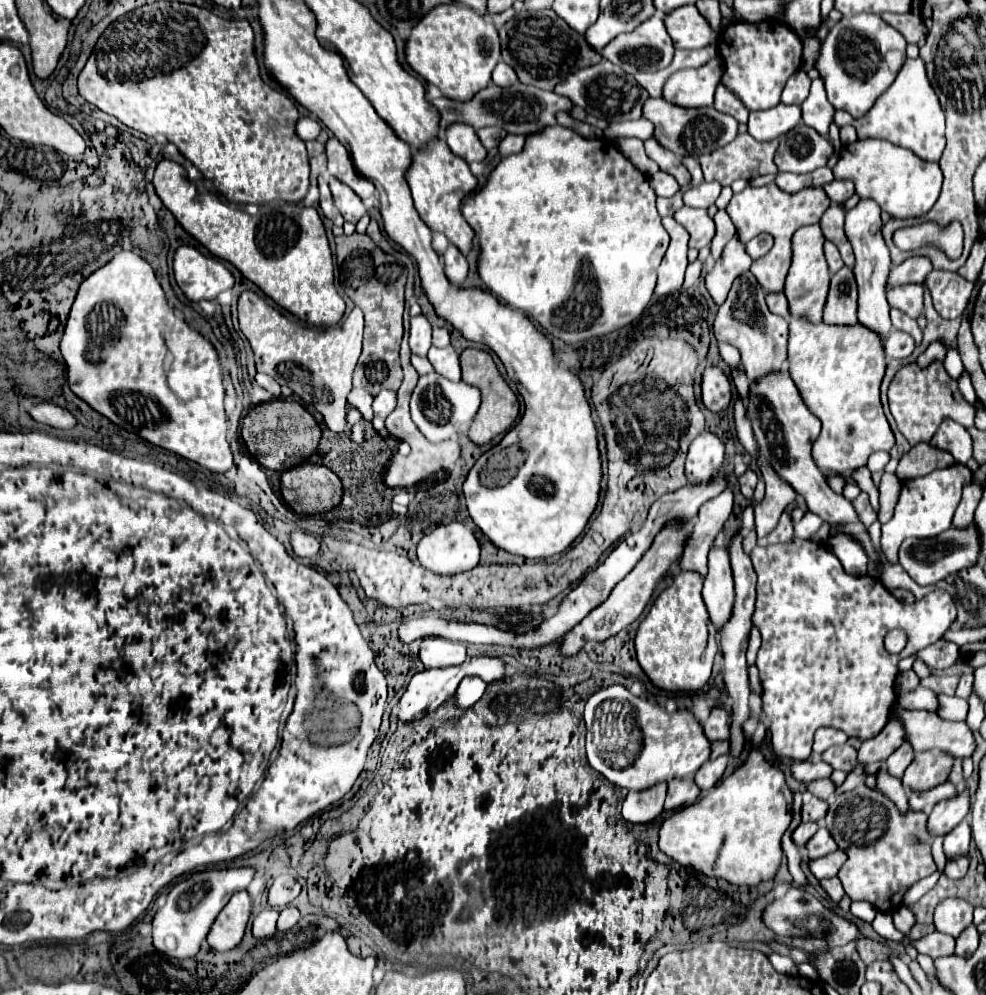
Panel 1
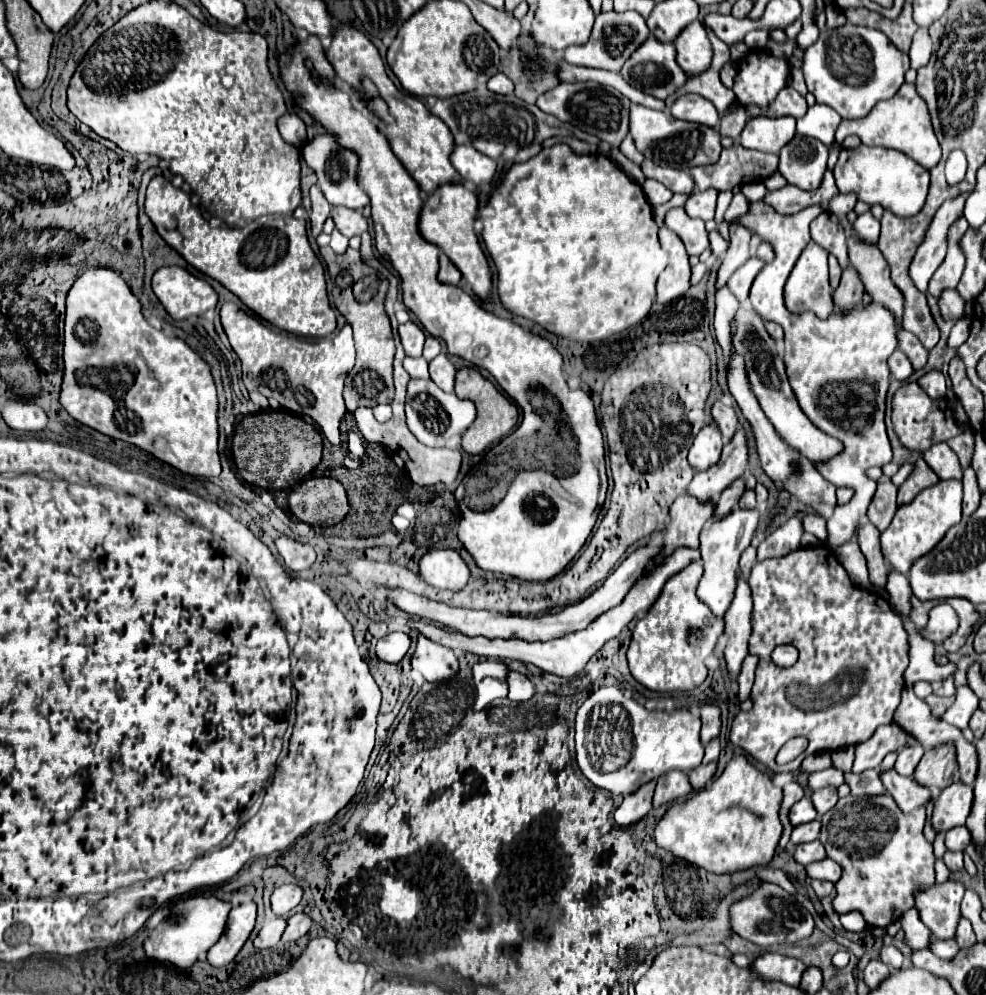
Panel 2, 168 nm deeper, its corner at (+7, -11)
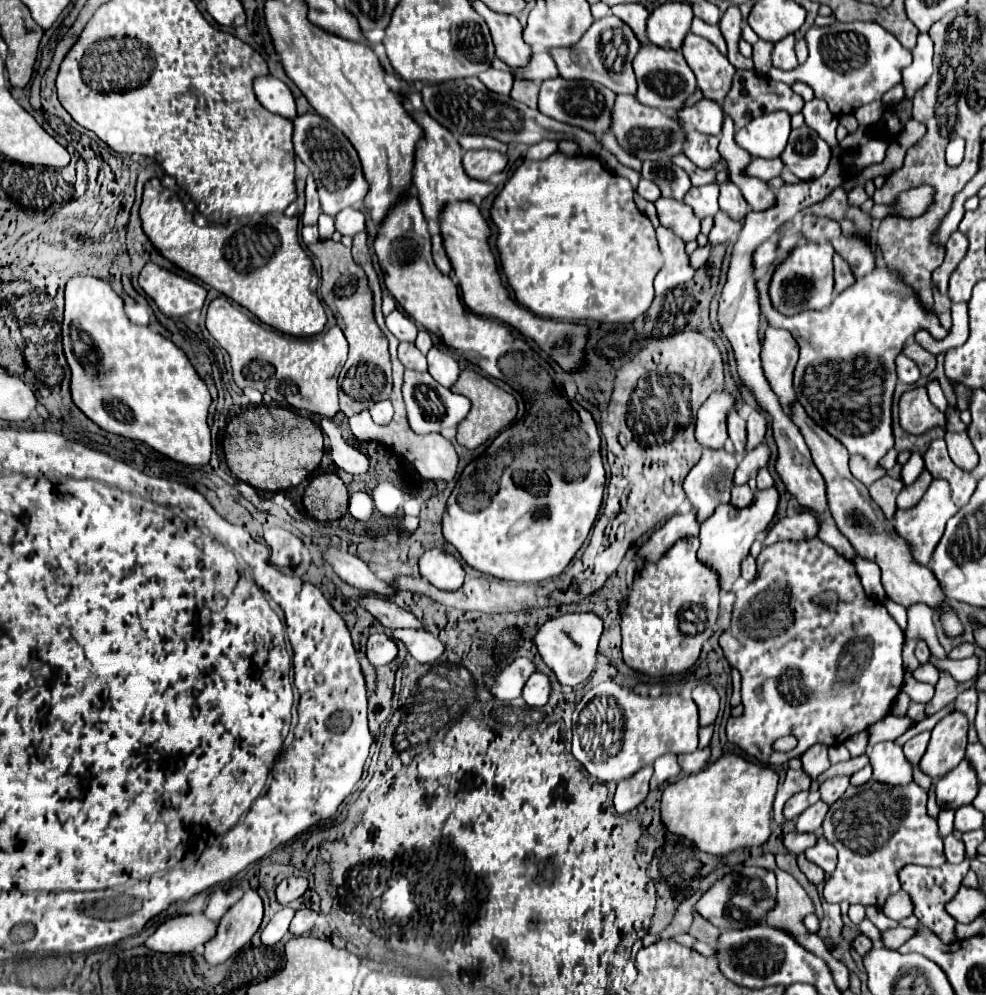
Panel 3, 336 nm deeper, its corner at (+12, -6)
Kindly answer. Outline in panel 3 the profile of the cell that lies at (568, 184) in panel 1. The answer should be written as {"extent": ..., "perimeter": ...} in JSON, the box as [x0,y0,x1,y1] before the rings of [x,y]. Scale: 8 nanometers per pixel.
{"extent":[490,151,662,323],"perimeter":[[[556,151],[544,161],[524,159],[524,163],[512,173],[508,183],[496,195],[492,209],[490,209],[490,217],[498,229],[496,247],[498,247],[498,255],[500,255],[500,263],[502,263],[502,271],[506,275],[506,281],[508,281],[510,289],[514,291],[516,301],[520,305],[524,305],[528,311],[532,311],[534,315],[546,317],[546,319],[564,319],[564,321],[592,319],[592,321],[600,321],[600,323],[626,323],[626,321],[632,321],[638,315],[646,313],[646,309],[650,307],[650,303],[654,299],[652,281],[654,281],[654,277],[662,265],[660,247],[656,241],[656,231],[654,231],[650,219],[644,213],[640,213],[640,209],[636,207],[634,189],[632,189],[630,181],[620,177],[620,175],[612,175],[596,157],[586,157],[586,155],[568,157],[560,151]]]}

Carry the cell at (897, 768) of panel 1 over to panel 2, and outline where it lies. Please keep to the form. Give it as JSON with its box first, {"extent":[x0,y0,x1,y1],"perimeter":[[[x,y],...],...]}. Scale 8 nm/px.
{"extent":[895,744,925,776],"perimeter":[[[915,744],[915,746],[905,746],[905,748],[899,752],[899,758],[897,758],[897,762],[895,762],[895,770],[897,770],[899,774],[903,774],[903,776],[911,776],[911,774],[915,772],[915,768],[917,768],[923,752],[925,752],[925,750],[923,750],[923,746],[919,746],[919,744]]]}

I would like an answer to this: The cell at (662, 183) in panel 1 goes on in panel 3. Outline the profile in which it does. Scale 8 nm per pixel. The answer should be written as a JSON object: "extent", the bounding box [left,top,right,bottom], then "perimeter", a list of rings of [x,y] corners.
{"extent":[638,179,660,201],"perimeter":[[[642,179],[642,181],[640,181],[640,185],[638,185],[638,193],[640,193],[644,199],[648,199],[648,201],[656,201],[656,199],[660,197],[660,189],[658,189],[658,185],[652,183],[652,181],[648,181],[648,179]]]}

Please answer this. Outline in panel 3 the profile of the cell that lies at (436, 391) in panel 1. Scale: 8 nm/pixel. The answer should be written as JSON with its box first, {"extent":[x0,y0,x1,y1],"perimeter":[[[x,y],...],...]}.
{"extent":[402,371,470,433],"perimeter":[[[406,371],[404,373],[404,385],[402,385],[402,395],[406,403],[406,413],[408,413],[408,423],[414,433],[440,433],[444,427],[456,427],[470,411],[470,401],[462,395],[452,393],[450,389],[442,387],[436,383],[430,373],[416,373],[416,371]]]}

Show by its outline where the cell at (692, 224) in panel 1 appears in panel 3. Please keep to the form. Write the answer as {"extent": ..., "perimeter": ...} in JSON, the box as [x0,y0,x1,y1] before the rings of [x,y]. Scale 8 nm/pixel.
{"extent":[656,197,700,241],"perimeter":[[[660,197],[656,203],[658,209],[658,219],[660,223],[674,231],[682,241],[694,241],[700,233],[700,219],[692,213],[692,207],[686,205],[684,201],[676,199],[664,199]]]}

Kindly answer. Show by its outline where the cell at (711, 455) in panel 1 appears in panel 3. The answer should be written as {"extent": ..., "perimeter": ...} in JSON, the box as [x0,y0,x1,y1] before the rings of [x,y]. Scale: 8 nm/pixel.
{"extent":[696,391,734,449],"perimeter":[[[716,391],[708,397],[708,401],[700,407],[696,419],[696,441],[708,449],[722,449],[728,439],[726,433],[726,413],[734,409],[734,399],[726,391]]]}

